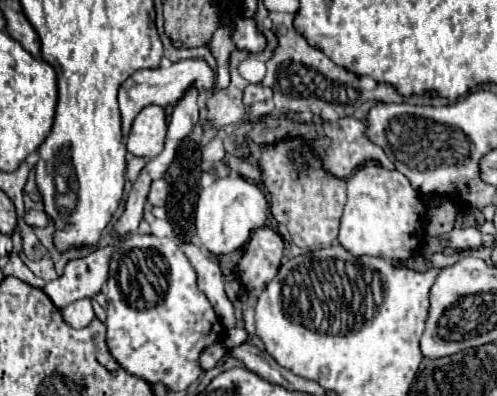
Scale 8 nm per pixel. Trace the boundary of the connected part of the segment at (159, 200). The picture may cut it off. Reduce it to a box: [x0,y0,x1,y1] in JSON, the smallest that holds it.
[146,179,168,207]

